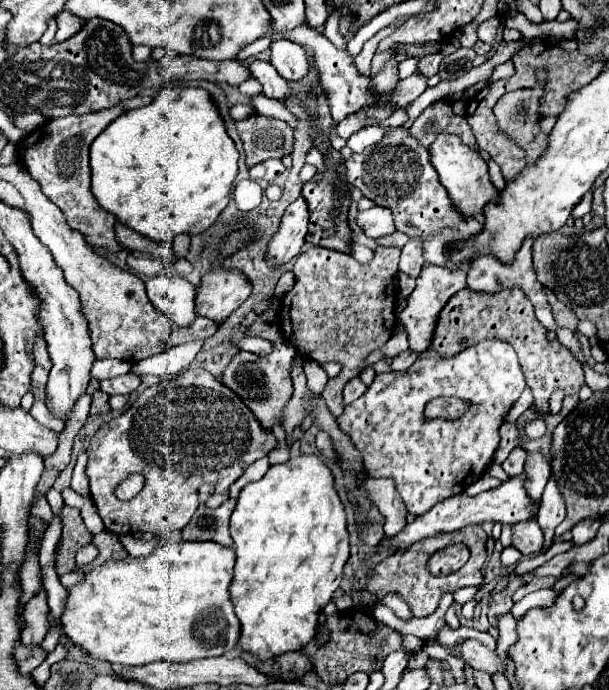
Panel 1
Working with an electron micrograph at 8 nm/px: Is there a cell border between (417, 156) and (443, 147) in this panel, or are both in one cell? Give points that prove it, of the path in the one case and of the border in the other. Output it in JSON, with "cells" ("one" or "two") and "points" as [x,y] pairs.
{"cells":"two","points":[[427,149],[430,153],[430,162],[434,165],[440,182],[448,191],[459,213],[467,217],[482,216]]}

